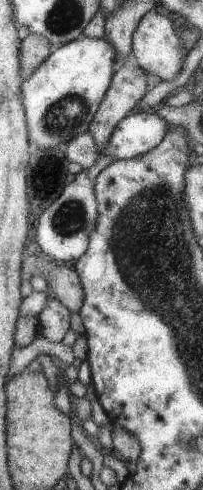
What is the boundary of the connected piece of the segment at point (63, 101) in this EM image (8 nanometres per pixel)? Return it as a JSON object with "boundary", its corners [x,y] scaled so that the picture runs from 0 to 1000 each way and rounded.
{"boundary":[[[512,76],[369,78],[227,112],[212,129],[167,141],[133,161],[113,157],[94,186],[103,186],[103,206],[113,206],[113,222],[123,222],[123,259],[133,259],[143,292],[172,292],[192,304],[305,300],[350,280],[433,267],[429,259],[438,259],[438,251],[547,169],[547,155],[571,143],[557,100],[567,96],[547,96],[547,88]]]}

